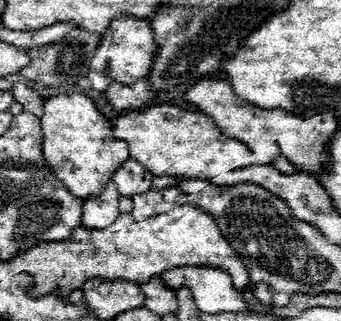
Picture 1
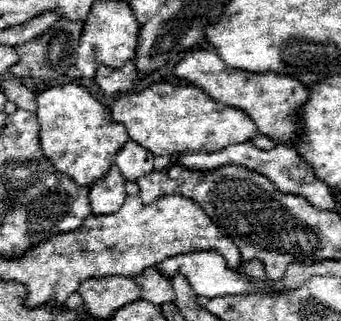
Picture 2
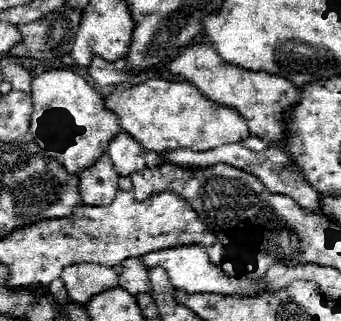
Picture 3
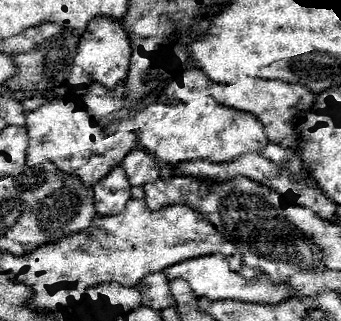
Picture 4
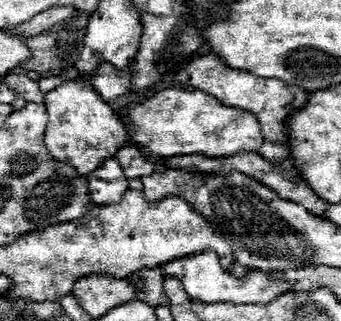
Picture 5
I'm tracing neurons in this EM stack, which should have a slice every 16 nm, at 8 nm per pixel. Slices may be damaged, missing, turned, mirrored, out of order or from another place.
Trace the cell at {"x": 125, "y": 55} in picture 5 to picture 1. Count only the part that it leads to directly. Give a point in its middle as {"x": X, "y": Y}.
{"x": 126, "y": 53}

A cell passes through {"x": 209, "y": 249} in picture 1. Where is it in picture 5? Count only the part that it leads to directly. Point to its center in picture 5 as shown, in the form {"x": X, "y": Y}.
{"x": 42, "y": 265}

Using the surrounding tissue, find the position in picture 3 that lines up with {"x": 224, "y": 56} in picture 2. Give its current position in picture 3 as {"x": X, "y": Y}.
{"x": 222, "y": 52}

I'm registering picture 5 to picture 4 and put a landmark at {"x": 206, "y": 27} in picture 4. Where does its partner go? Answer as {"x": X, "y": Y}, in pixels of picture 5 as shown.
{"x": 227, "y": 14}

